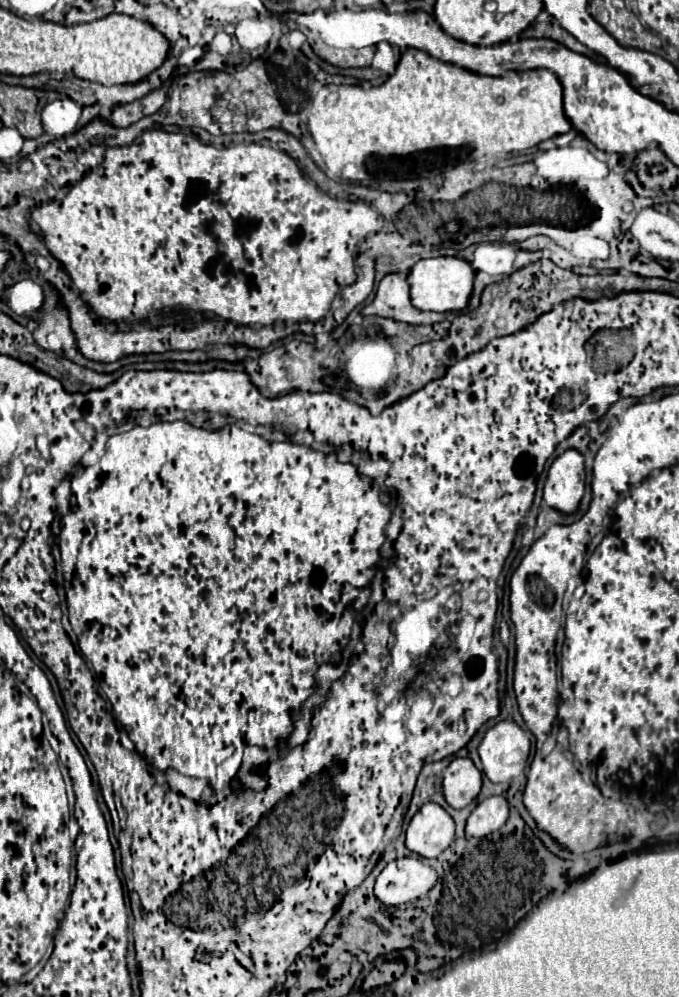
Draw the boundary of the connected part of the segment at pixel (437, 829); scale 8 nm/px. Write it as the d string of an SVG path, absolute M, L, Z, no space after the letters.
M434 802L424 804L406 828L406 848L422 858L438 858L452 842L452 816Z

